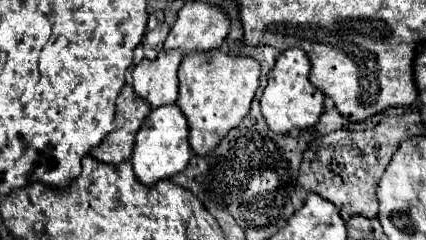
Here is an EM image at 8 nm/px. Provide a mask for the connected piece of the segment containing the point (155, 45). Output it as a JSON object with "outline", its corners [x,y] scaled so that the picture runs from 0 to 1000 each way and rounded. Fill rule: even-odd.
{"outline":[[[373,92],[373,108],[364,108],[354,133],[345,133],[345,150],[336,167],[340,242],[364,242],[383,208],[383,175],[387,175],[397,125],[401,125],[401,108],[392,92]]]}

